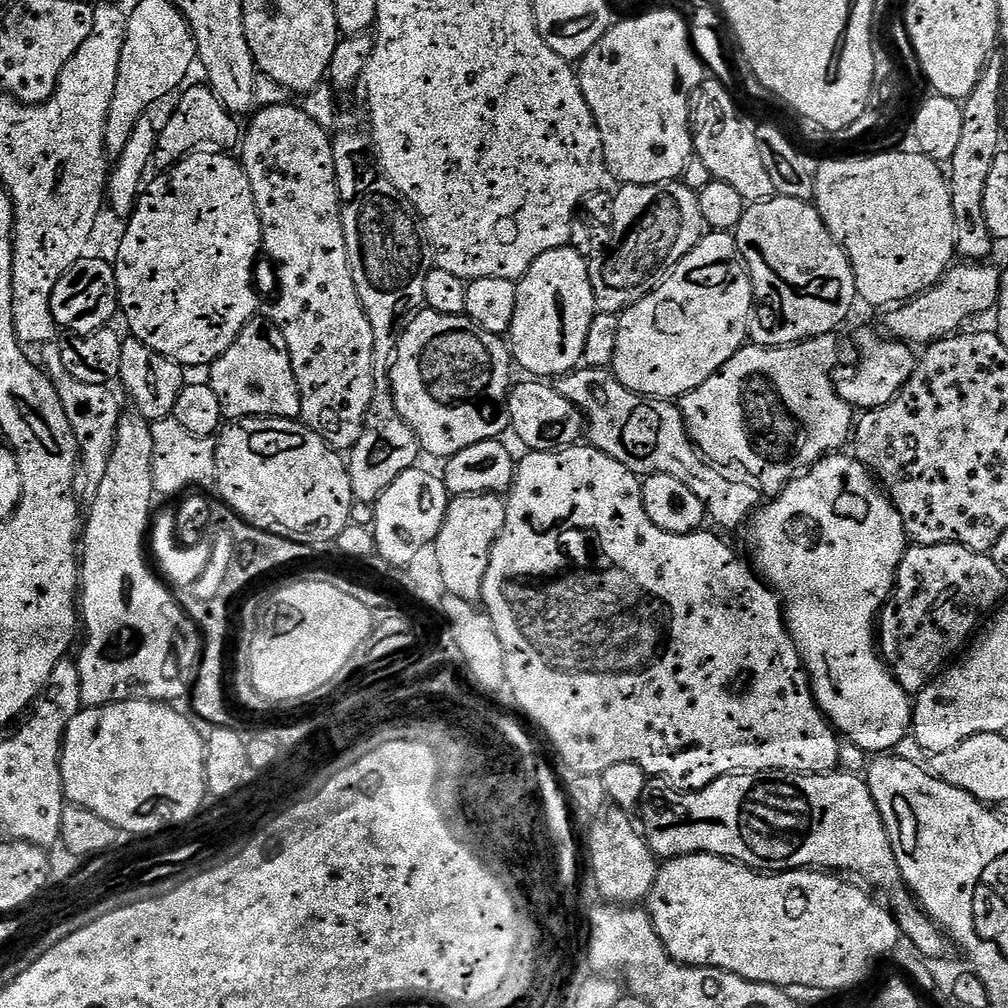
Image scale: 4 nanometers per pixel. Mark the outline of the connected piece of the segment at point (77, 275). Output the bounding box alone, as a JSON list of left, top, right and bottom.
[50,254,120,336]

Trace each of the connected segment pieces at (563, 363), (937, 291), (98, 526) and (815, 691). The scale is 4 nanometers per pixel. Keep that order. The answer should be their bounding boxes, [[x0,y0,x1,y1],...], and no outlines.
[[506,246,597,378],[887,262,1001,346],[78,410,204,708],[750,454,913,754]]

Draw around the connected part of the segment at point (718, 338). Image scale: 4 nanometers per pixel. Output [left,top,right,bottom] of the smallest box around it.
[610,231,754,401]

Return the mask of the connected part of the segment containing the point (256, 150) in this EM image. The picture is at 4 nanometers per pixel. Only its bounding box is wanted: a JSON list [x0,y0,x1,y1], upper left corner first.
[238,102,374,450]

